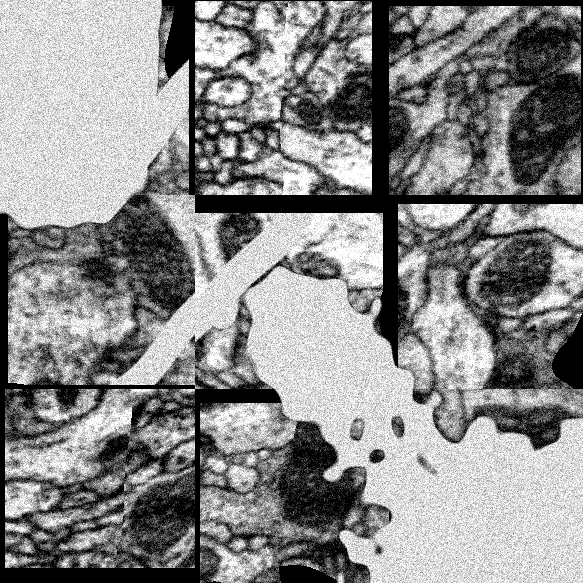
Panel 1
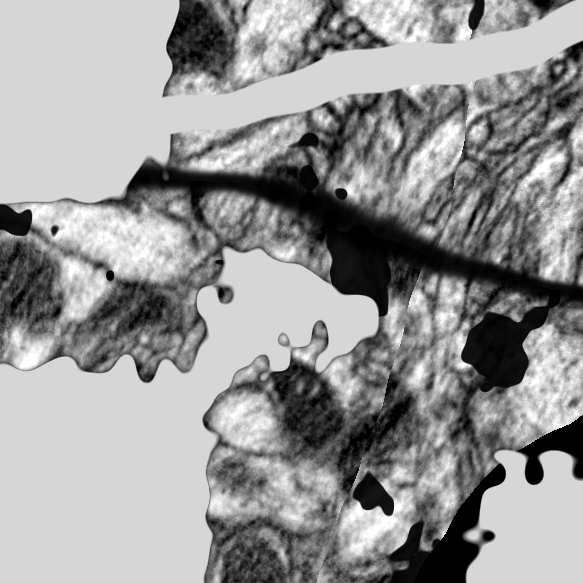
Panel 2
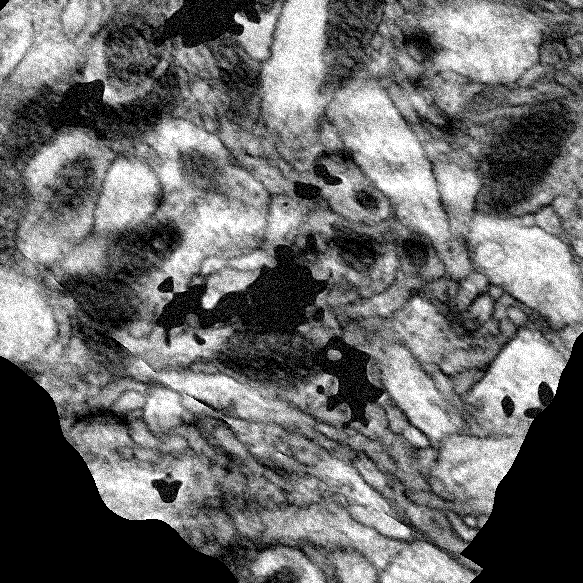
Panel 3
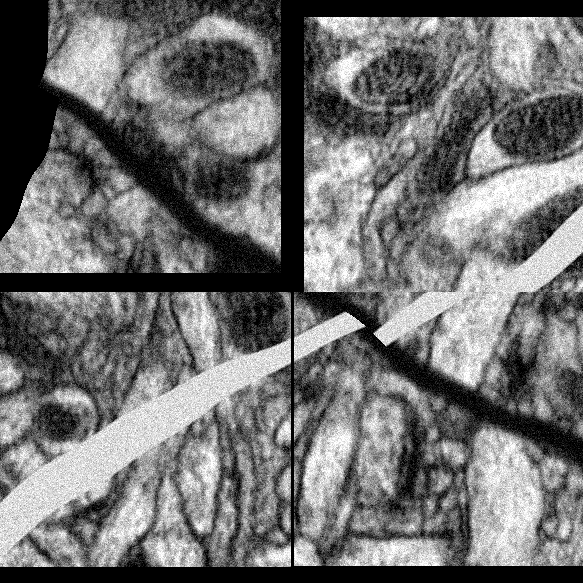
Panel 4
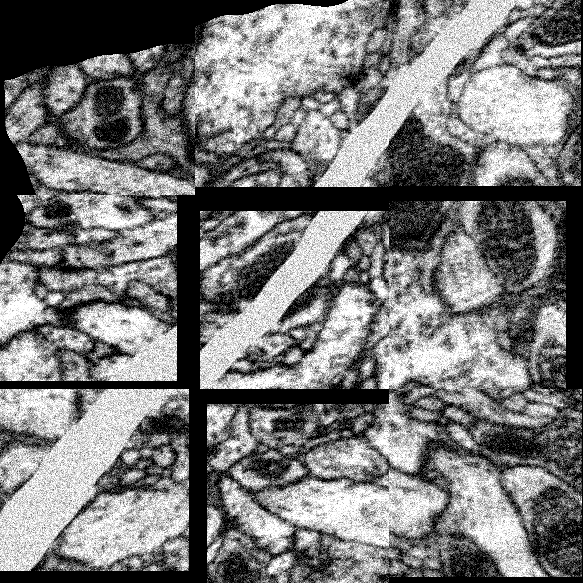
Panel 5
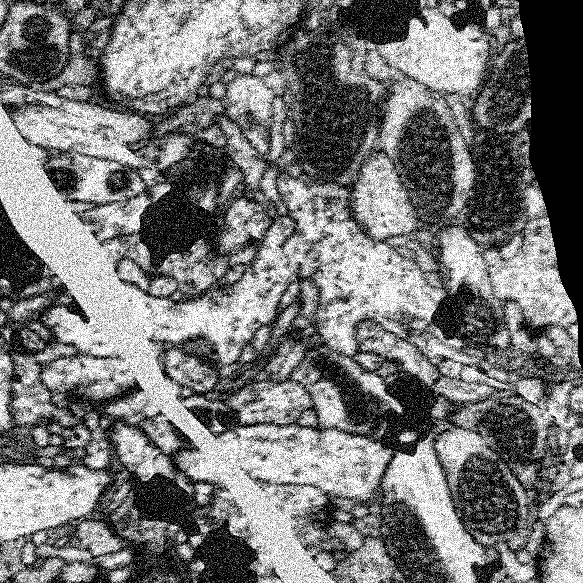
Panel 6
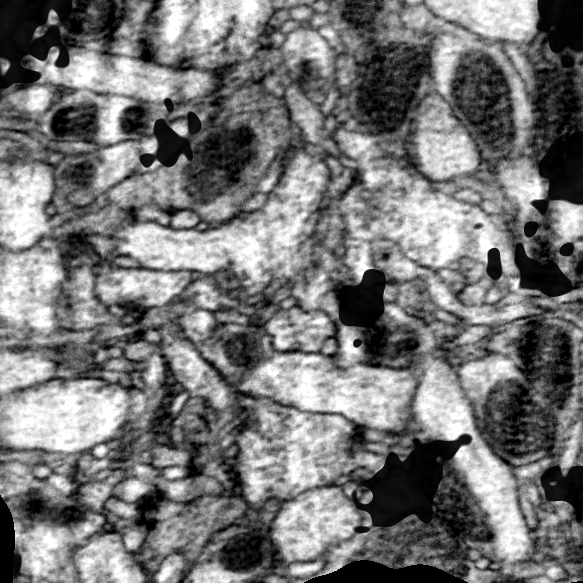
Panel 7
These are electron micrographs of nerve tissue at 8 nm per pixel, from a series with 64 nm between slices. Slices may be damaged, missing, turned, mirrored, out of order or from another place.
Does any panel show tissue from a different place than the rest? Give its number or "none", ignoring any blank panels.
none

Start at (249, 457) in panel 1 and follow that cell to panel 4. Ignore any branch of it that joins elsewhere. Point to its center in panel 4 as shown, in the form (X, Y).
(554, 469)

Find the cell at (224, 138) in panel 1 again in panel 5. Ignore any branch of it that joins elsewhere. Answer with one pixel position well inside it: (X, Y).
(164, 456)

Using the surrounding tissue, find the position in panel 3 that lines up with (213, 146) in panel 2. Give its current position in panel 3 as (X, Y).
(439, 184)

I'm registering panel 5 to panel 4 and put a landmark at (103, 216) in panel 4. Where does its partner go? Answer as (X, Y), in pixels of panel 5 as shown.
(305, 105)

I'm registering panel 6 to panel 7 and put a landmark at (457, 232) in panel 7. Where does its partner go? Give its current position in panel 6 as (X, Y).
(395, 286)

